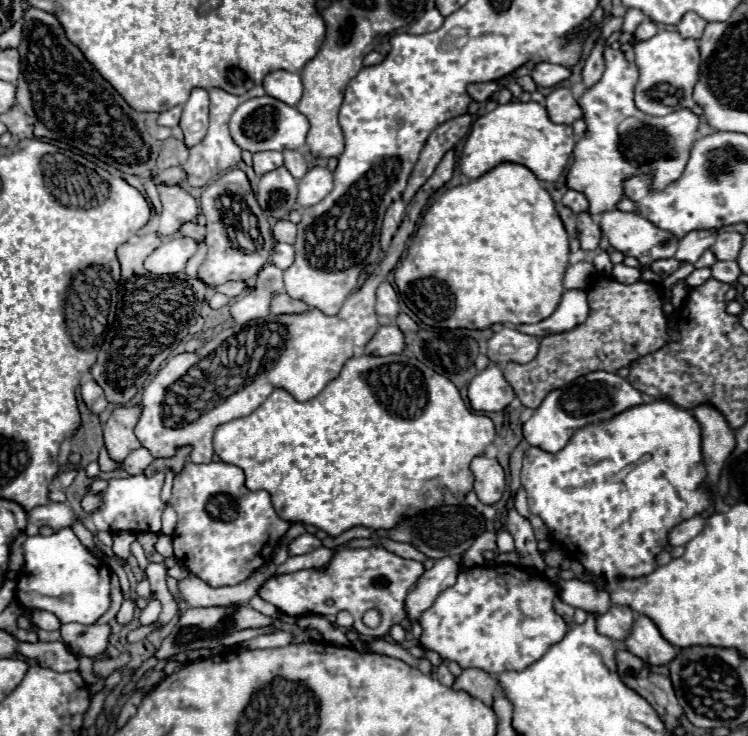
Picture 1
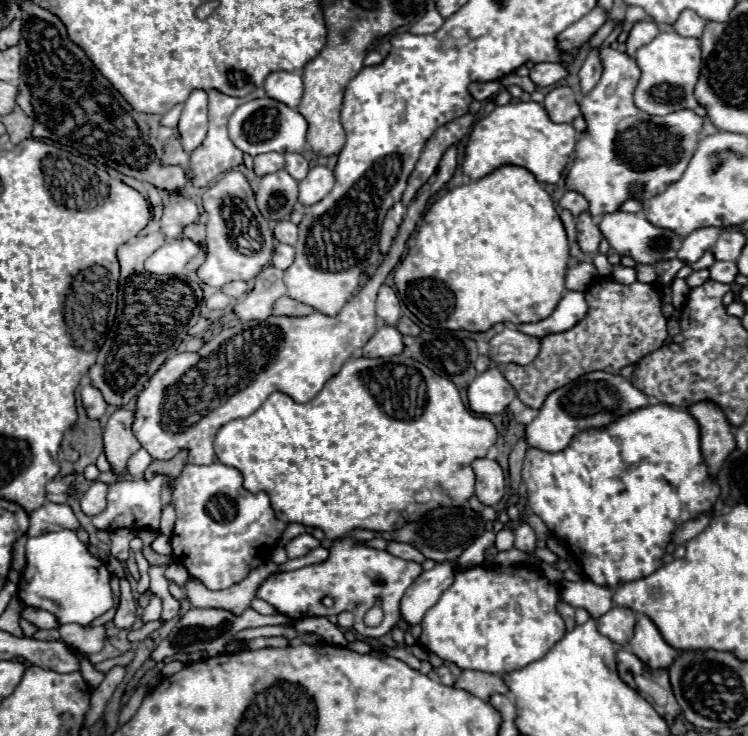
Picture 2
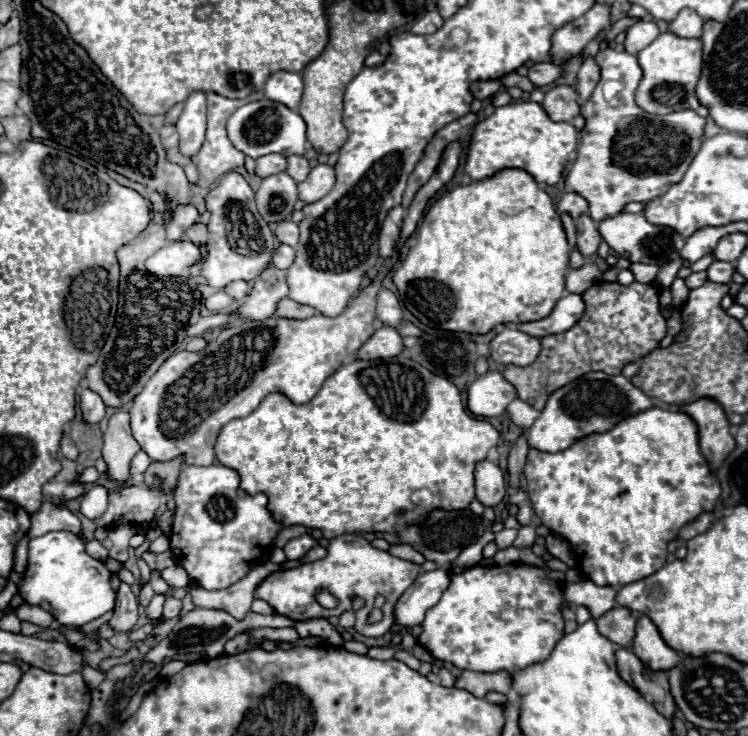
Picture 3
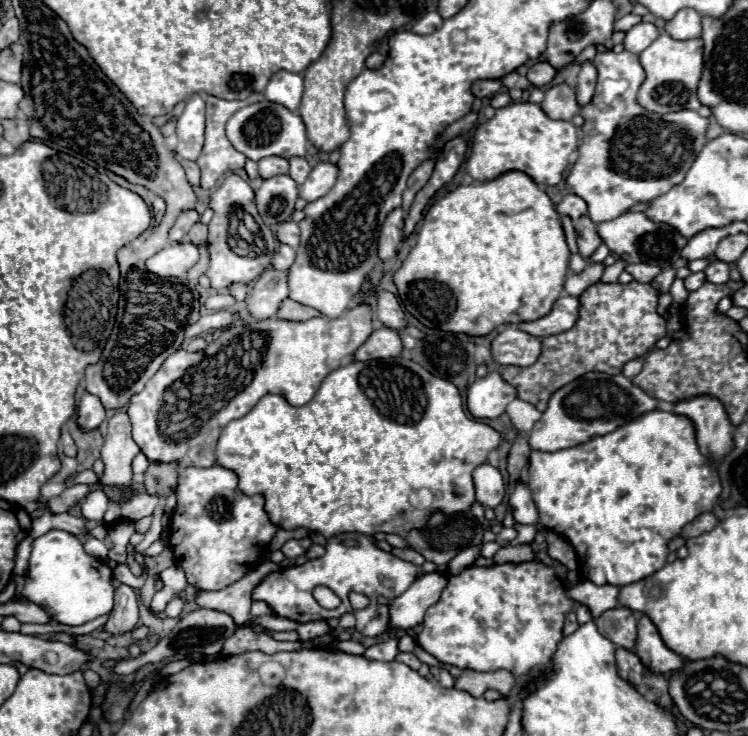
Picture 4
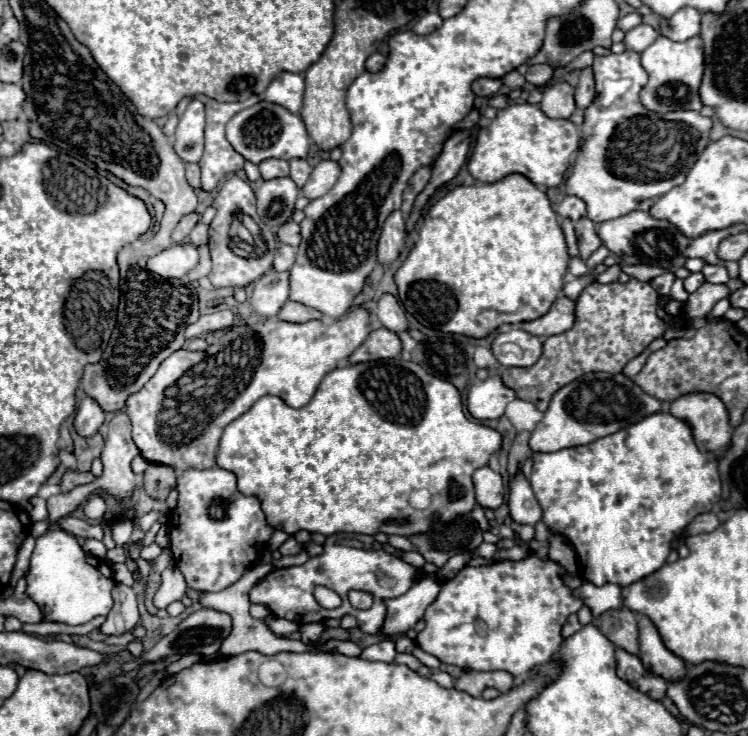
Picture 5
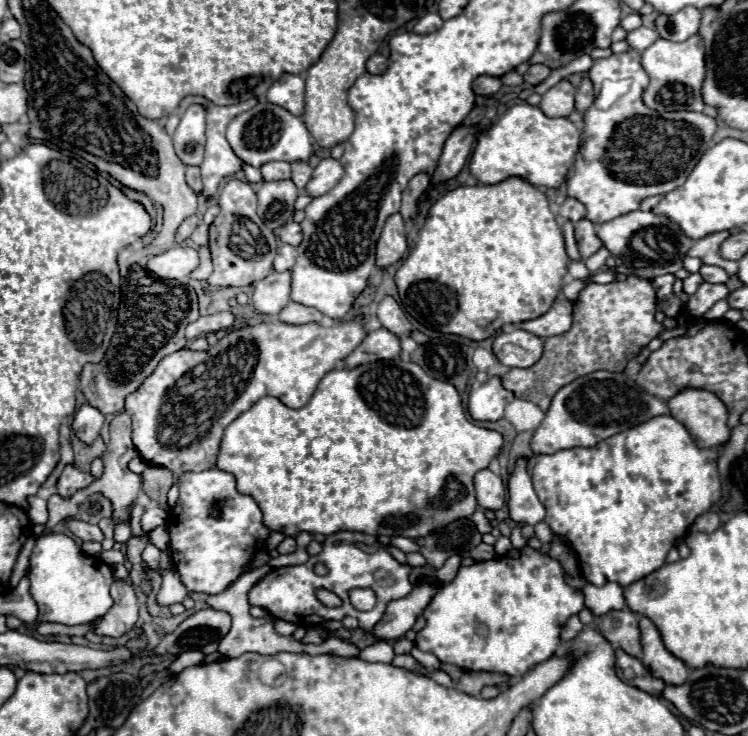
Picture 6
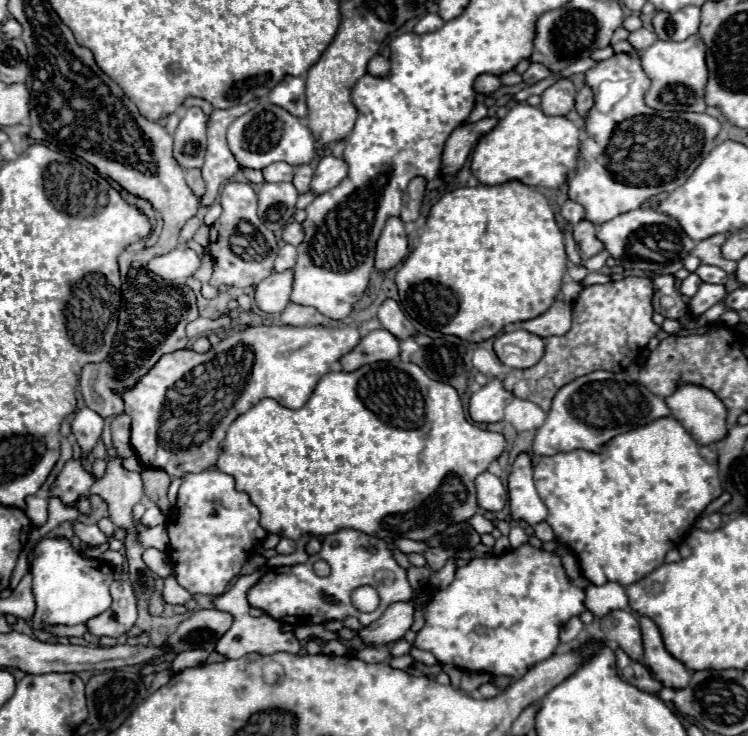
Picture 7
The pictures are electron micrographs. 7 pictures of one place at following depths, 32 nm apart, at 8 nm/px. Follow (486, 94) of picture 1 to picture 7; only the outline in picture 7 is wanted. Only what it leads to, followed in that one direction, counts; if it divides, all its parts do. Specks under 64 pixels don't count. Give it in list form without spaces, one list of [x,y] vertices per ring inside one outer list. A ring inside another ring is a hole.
[[[480,74],[474,80],[474,90],[482,92],[482,94],[492,94],[494,90],[500,88],[500,78],[494,74]]]

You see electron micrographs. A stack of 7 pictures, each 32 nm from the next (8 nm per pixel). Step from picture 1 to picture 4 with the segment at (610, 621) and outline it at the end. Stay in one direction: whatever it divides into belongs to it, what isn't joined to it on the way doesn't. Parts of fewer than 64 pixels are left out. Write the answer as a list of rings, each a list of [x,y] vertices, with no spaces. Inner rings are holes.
[[[618,606],[608,612],[604,612],[600,618],[594,620],[600,634],[608,636],[616,646],[622,646],[630,652],[634,652],[636,644],[636,616],[632,610]]]

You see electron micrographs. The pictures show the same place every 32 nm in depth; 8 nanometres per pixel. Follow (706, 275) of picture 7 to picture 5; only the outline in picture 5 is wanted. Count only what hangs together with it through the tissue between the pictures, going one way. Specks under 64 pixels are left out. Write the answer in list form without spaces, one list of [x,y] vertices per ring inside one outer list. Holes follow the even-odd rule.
[[[706,264],[702,268],[702,274],[706,278],[706,282],[712,282],[712,284],[726,284],[730,280],[728,272],[724,266],[712,266],[712,264]]]

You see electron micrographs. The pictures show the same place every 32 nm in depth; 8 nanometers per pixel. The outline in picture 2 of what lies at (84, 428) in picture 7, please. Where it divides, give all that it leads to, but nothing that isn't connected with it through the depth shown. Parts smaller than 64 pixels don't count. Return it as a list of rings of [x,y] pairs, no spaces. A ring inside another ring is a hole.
[[[84,384],[80,396],[82,396],[82,406],[86,410],[86,416],[90,420],[100,420],[102,414],[106,412],[106,402],[100,396],[100,392],[96,388],[92,388],[90,384]]]

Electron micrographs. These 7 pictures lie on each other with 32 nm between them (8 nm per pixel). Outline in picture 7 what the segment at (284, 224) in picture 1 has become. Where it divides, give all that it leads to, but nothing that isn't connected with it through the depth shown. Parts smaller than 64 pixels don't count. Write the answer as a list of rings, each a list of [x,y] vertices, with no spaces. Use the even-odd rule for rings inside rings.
[[[290,222],[284,230],[282,230],[282,240],[292,244],[292,246],[298,246],[302,240],[304,240],[304,228],[302,224],[298,222]]]

